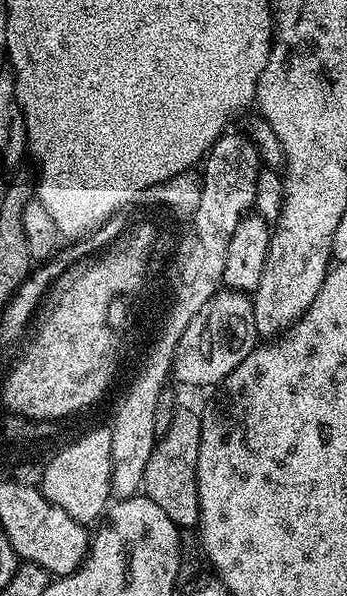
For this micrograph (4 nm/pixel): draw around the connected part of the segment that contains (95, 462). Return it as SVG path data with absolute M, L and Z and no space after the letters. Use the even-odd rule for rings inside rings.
M102 430L90 438L82 440L78 447L62 452L54 463L45 462L41 468L43 497L52 505L64 509L68 517L83 525L90 525L93 519L101 520L112 499L110 478L112 477L112 443ZM110 499L110 500L109 500ZM107 502L107 503L106 503Z

